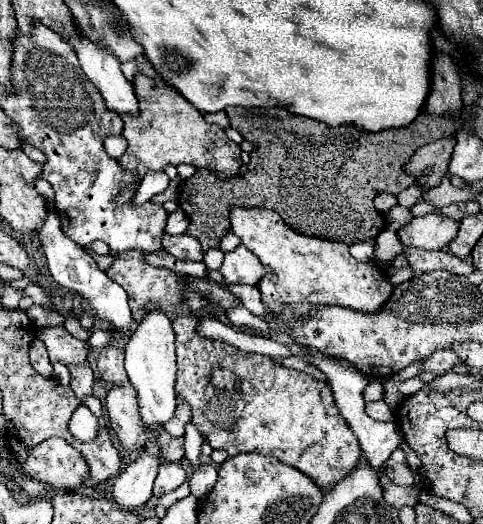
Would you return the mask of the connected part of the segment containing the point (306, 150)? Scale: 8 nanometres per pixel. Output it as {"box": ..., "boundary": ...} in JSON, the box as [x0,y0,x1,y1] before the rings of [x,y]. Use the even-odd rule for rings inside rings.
{"box":[178,107,462,251],"boundary":[[[230,107],[226,109],[230,117],[230,125],[248,141],[252,141],[258,149],[250,153],[248,171],[242,177],[234,177],[228,181],[220,181],[206,169],[196,169],[196,173],[184,181],[180,189],[178,201],[184,213],[190,217],[190,225],[186,229],[188,235],[200,241],[202,249],[208,251],[218,247],[220,239],[230,231],[230,209],[232,207],[264,207],[276,211],[284,223],[288,223],[294,231],[302,235],[312,235],[320,239],[340,241],[352,245],[356,241],[370,241],[386,227],[386,221],[374,209],[374,197],[382,191],[390,195],[398,195],[406,187],[410,187],[410,177],[404,173],[404,165],[410,161],[416,149],[438,141],[442,137],[454,135],[462,127],[462,115],[458,119],[438,117],[428,111],[422,111],[408,127],[402,129],[386,129],[380,133],[366,133],[360,129],[342,129],[328,127],[320,121],[298,117],[288,113],[286,109],[242,109]]]}

